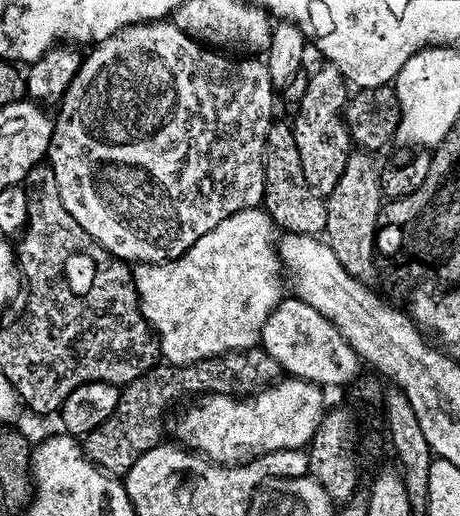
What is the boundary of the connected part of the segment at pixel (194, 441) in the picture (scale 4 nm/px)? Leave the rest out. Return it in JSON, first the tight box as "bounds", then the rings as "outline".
{"bounds":[175,378,326,465],"outline":[[[281,378],[274,384],[262,388],[251,396],[243,398],[238,396],[214,396],[204,394],[199,397],[193,408],[188,408],[180,416],[176,424],[175,439],[183,447],[195,450],[203,454],[207,459],[218,463],[233,465],[237,462],[247,462],[256,459],[257,456],[264,456],[268,452],[277,452],[287,448],[303,449],[311,445],[312,435],[319,428],[324,420],[326,403],[324,404],[325,389],[318,384],[312,384],[309,380],[297,380],[295,378]]]}

